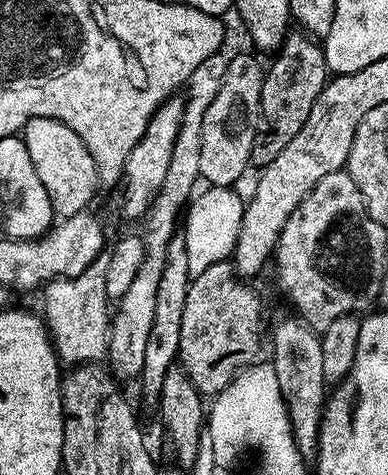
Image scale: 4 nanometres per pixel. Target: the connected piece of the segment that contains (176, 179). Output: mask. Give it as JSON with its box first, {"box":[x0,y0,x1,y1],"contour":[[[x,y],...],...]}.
{"box":[107,51,229,379],"contour":[[[218,51],[207,55],[207,59],[203,59],[203,63],[199,63],[199,67],[195,67],[195,71],[187,82],[189,95],[187,94],[184,98],[185,110],[183,111],[182,126],[179,127],[178,138],[175,139],[167,177],[154,197],[153,204],[149,206],[148,214],[143,221],[143,224],[145,223],[145,231],[143,230],[145,258],[131,283],[131,287],[127,287],[127,295],[123,295],[116,302],[111,313],[107,365],[118,378],[133,377],[133,379],[137,379],[140,378],[143,371],[143,355],[147,352],[147,335],[151,335],[151,325],[155,320],[155,295],[159,295],[159,275],[163,275],[167,247],[178,232],[183,210],[188,206],[199,185],[199,155],[202,150],[203,117],[207,112],[208,104],[219,91],[221,80],[227,73],[228,63],[229,57],[224,52]]]}

